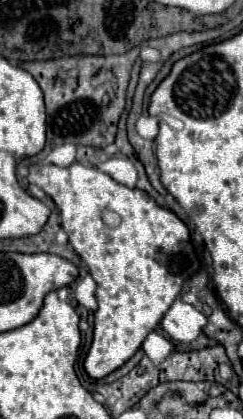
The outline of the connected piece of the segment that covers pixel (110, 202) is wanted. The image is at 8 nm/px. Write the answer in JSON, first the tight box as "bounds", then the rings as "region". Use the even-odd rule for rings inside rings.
{"bounds":[29,162,199,378],"region":[[[79,162],[71,164],[69,168],[59,166],[37,166],[29,168],[29,182],[45,190],[57,204],[61,212],[61,224],[69,236],[69,244],[81,256],[81,260],[89,266],[93,280],[97,282],[97,310],[95,310],[95,328],[93,328],[93,342],[85,356],[85,372],[91,378],[103,378],[123,366],[143,344],[145,336],[155,330],[163,314],[169,310],[173,300],[179,296],[183,282],[199,268],[193,244],[189,240],[189,228],[167,208],[161,208],[147,192],[137,188],[127,188],[115,182],[109,174],[93,168],[83,166]],[[109,208],[121,216],[121,224],[109,232],[111,240],[107,240],[107,232],[101,222],[101,212]]]}

